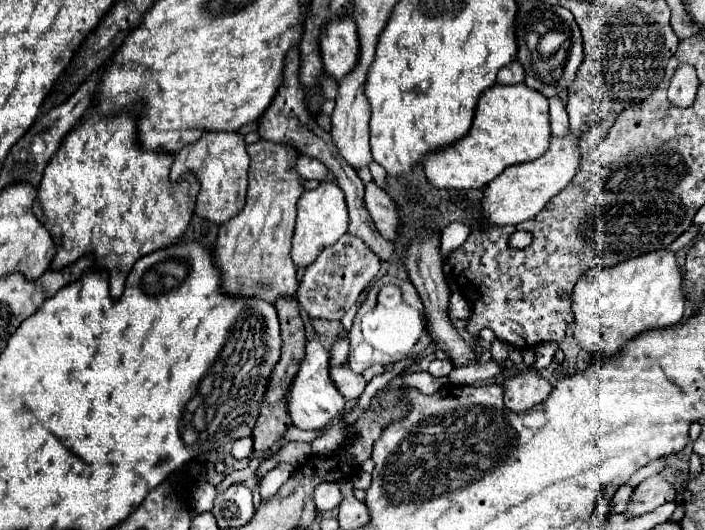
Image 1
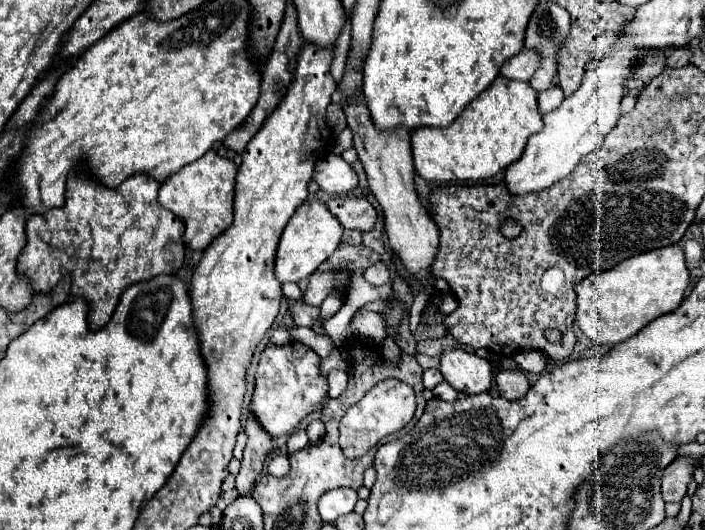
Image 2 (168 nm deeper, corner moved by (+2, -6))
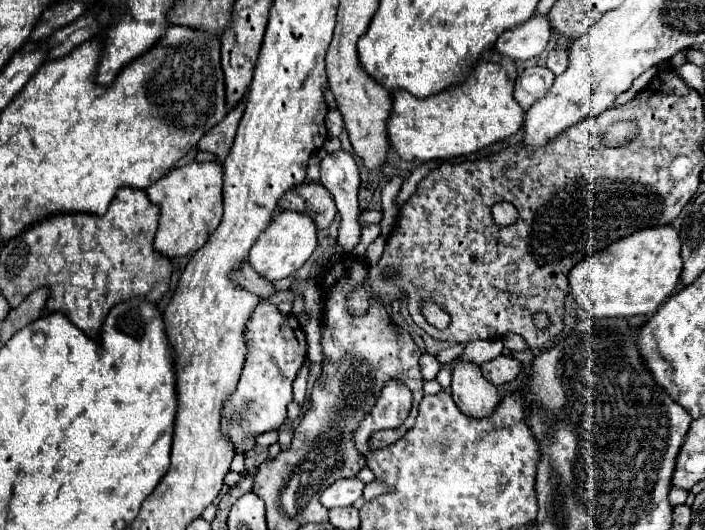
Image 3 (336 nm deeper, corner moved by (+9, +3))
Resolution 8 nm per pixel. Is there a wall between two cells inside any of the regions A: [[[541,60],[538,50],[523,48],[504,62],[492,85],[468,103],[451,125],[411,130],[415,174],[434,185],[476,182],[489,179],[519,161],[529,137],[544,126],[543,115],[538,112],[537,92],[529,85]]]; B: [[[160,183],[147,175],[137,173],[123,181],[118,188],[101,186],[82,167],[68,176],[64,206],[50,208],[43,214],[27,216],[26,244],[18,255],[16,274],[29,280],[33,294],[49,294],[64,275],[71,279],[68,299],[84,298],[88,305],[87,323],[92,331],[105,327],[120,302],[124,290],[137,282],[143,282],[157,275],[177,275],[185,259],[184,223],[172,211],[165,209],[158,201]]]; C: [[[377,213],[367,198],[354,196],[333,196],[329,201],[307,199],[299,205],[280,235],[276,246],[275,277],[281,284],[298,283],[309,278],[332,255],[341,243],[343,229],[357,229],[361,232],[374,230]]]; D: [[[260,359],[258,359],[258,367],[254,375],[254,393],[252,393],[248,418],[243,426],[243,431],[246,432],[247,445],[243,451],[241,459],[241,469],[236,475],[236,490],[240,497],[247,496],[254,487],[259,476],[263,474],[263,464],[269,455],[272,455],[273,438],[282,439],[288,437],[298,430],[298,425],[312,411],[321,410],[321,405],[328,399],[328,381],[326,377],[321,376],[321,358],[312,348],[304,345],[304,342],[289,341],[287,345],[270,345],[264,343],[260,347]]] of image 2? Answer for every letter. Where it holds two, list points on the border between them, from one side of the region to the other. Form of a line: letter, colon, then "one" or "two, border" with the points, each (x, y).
A: two, border (499, 76), (514, 79), (528, 82)
B: one
C: two, border (325, 203), (329, 212), (343, 228)
D: two, border (250, 410), (255, 420), (273, 437)

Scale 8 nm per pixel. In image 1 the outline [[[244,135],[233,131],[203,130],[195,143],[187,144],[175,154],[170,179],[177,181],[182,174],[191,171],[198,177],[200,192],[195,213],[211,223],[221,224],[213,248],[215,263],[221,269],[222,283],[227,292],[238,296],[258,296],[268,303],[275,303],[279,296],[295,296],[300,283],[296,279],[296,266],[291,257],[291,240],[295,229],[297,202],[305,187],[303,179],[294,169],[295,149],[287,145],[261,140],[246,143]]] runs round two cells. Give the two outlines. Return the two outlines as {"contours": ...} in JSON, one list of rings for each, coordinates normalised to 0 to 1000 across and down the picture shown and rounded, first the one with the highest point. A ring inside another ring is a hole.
{"contours":[[[[288,245],[287,257],[277,270],[265,272],[248,291],[241,338],[251,342],[267,323],[281,334],[284,362],[279,370],[277,402],[299,421],[318,423],[346,391],[356,306],[346,258],[335,247]]],[[[370,264],[352,272],[350,285],[356,306],[346,391],[313,423],[302,479],[322,551],[346,560],[366,558],[387,574],[396,558],[418,558],[426,543],[413,485],[413,453],[421,381],[433,353],[417,319],[418,296],[424,292],[418,281]]]]}

